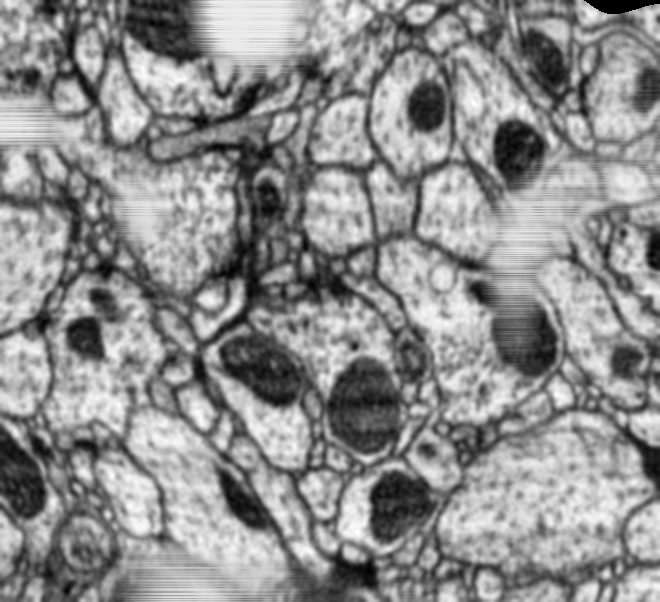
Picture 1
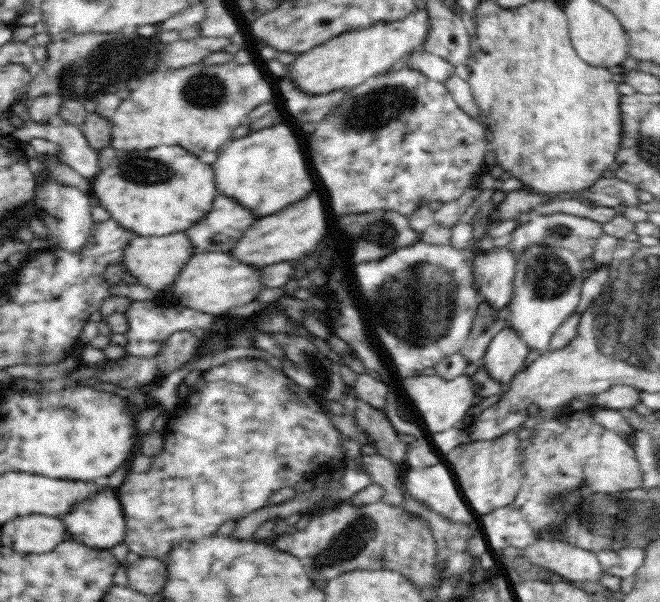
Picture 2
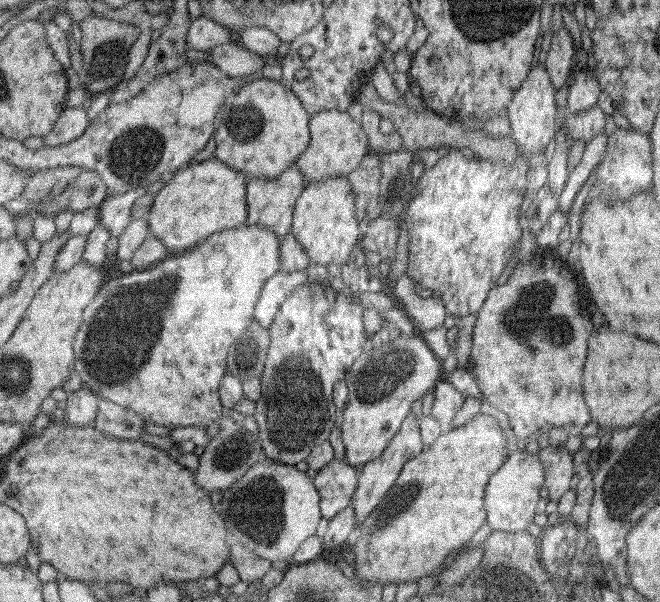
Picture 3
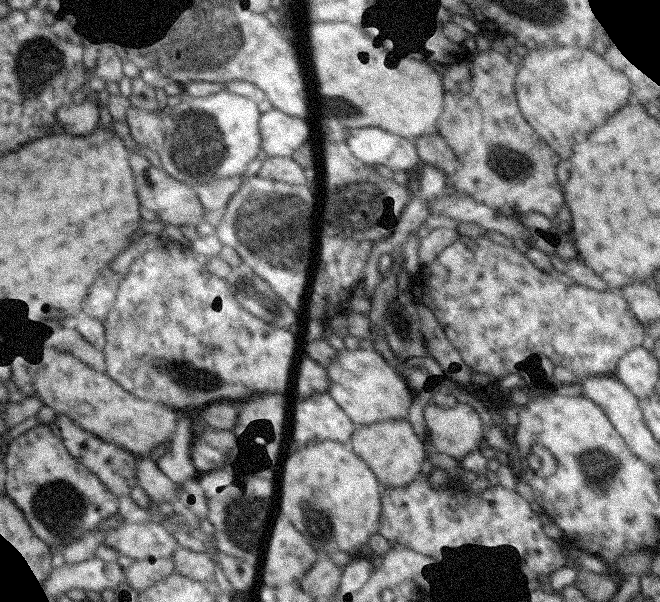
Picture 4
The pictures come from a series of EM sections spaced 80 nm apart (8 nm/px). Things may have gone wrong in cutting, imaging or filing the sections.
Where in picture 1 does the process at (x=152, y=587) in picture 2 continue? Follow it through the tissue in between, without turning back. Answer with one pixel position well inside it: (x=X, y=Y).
(x=52, y=167)

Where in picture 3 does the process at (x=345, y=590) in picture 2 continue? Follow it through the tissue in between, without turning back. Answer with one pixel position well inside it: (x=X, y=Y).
(x=622, y=375)

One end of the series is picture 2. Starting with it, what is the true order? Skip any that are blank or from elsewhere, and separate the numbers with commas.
2, 4, 1, 3

